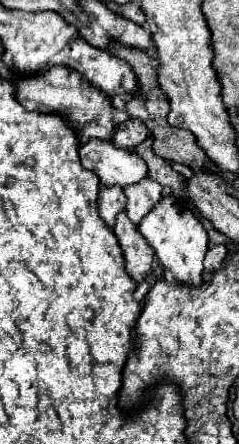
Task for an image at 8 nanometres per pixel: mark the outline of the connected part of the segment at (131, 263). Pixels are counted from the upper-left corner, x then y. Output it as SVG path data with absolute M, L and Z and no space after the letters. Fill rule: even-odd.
M125 209L119 211L115 227L113 227L119 245L123 249L123 257L125 257L125 267L127 273L141 283L145 277L149 277L151 273L151 265L153 265L153 257L155 253L151 251L149 243L143 239L143 235L139 235L137 227L131 223L131 219L127 219Z

